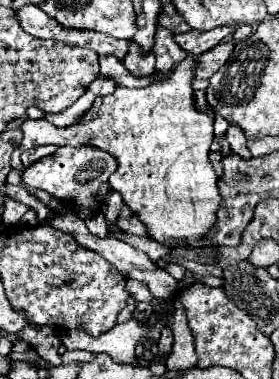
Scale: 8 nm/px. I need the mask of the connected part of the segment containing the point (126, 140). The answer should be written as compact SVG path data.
M190 57L178 63L170 75L154 73L154 77L156 83L144 89L118 87L110 97L102 99L102 105L96 115L98 119L92 121L82 121L66 129L56 129L46 119L24 119L22 123L24 139L20 143L20 149L26 151L36 145L70 145L70 147L92 145L108 151L118 161L116 173L110 175L110 187L122 195L130 211L146 225L150 239L170 249L178 249L178 247L194 247L198 251L210 249L212 245L208 245L206 237L212 229L212 223L216 225L216 209L220 205L220 193L216 185L218 175L208 159L210 145L214 139L212 133L214 117L202 115L194 107L194 97L192 97L194 61Z

